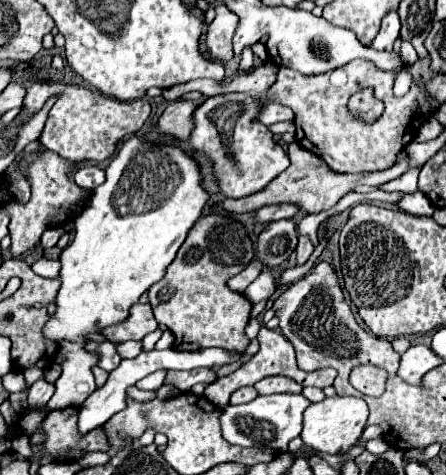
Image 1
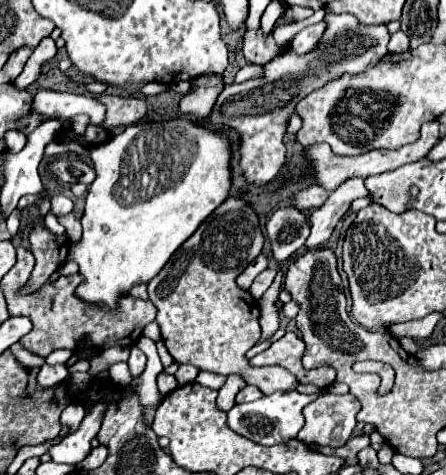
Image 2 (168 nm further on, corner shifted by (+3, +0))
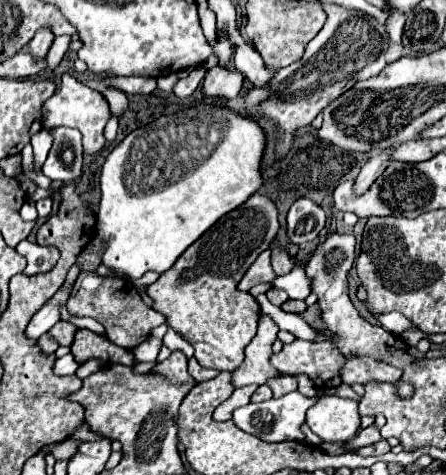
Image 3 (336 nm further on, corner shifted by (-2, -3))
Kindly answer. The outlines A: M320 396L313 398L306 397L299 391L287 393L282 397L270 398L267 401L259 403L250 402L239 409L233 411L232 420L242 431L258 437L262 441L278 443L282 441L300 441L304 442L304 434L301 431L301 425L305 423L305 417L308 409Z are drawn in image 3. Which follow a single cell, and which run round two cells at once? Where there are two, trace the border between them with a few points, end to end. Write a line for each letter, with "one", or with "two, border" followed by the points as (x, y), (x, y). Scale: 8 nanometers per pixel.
A: one

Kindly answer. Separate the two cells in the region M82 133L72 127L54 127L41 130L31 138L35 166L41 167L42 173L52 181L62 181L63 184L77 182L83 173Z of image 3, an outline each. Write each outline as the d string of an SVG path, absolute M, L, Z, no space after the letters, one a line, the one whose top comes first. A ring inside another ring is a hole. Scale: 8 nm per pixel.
M72 127L47 128L53 137L52 148L41 171L52 181L62 181L63 184L77 182L83 173L82 133Z
M43 129L32 136L31 146L34 152L33 156L35 158L35 166L40 167L41 165L44 165L50 148L52 148L52 143L53 137L47 129Z

